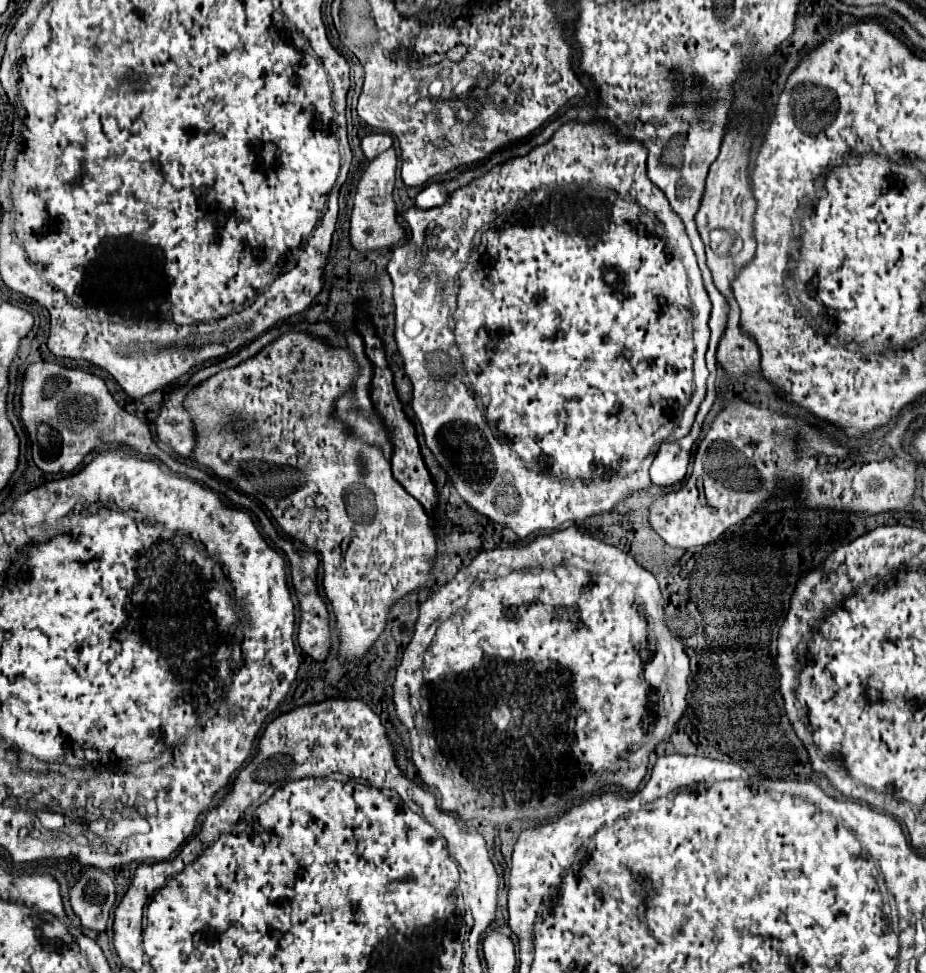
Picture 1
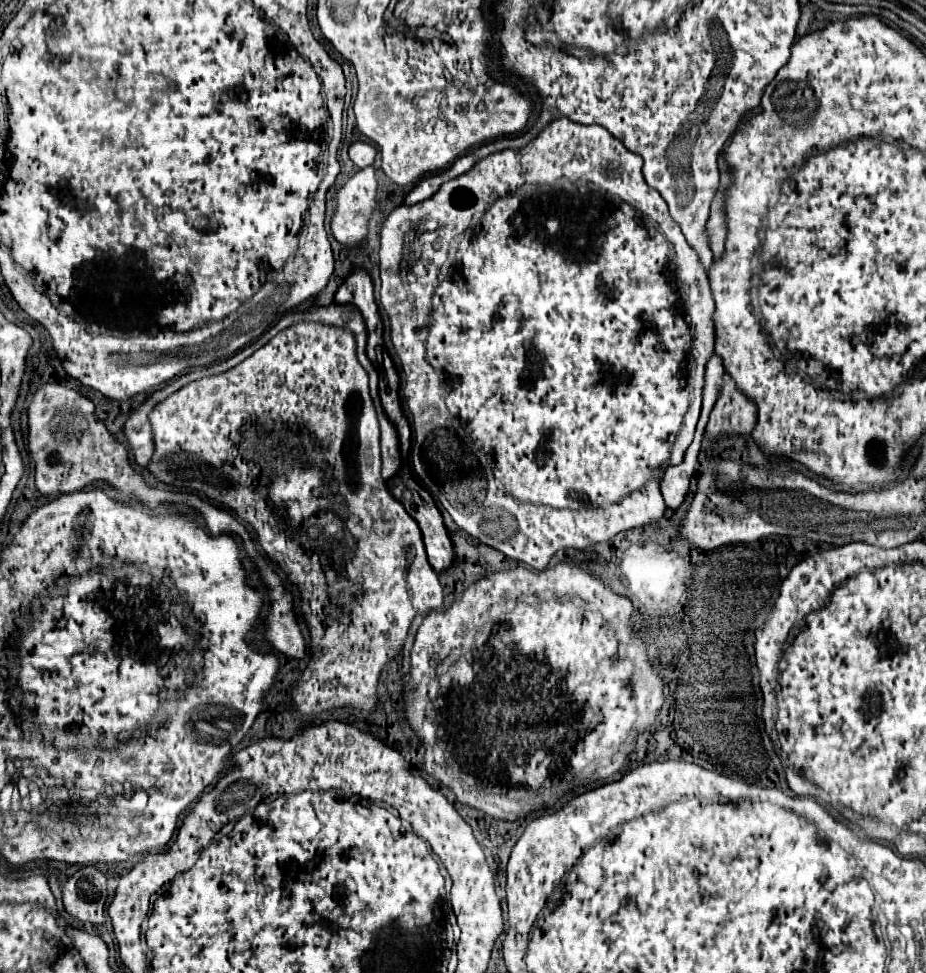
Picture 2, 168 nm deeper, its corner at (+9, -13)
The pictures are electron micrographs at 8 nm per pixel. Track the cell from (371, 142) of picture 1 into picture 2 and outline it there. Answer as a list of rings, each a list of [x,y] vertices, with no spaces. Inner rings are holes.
[[[357,141],[357,143],[353,143],[349,147],[349,157],[359,169],[373,165],[375,155],[377,155],[377,149],[373,145],[369,145],[369,143],[363,143],[363,141]]]

